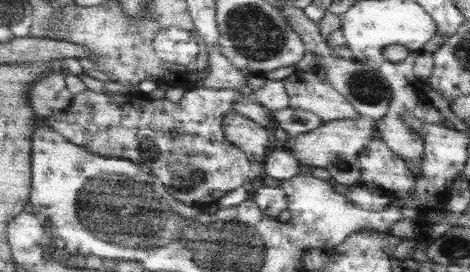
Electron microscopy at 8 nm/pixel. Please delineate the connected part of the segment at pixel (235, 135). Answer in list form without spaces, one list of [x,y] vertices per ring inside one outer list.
[[[236,111],[224,116],[224,135],[228,142],[254,161],[261,163],[268,149],[268,129],[258,126]]]

